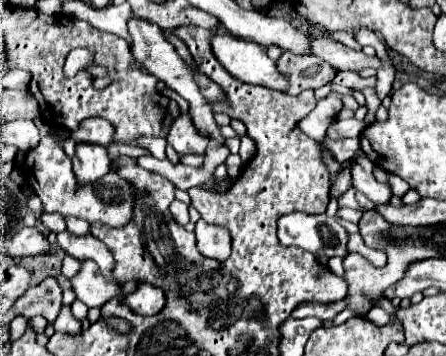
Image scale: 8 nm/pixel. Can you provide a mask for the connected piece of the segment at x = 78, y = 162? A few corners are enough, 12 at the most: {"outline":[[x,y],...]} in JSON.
{"outline":[[77,144],[73,172],[79,186],[95,182],[111,162],[103,146]]}

